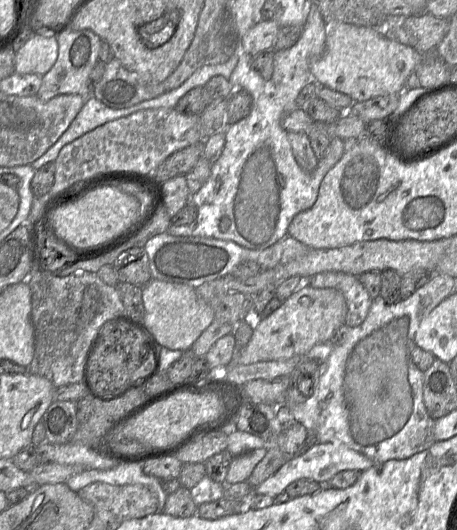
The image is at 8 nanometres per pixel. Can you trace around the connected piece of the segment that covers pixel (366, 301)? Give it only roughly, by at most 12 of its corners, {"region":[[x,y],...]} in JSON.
{"region":[[323,272],[305,280],[342,292],[347,327],[366,318],[372,299],[359,277]]}

